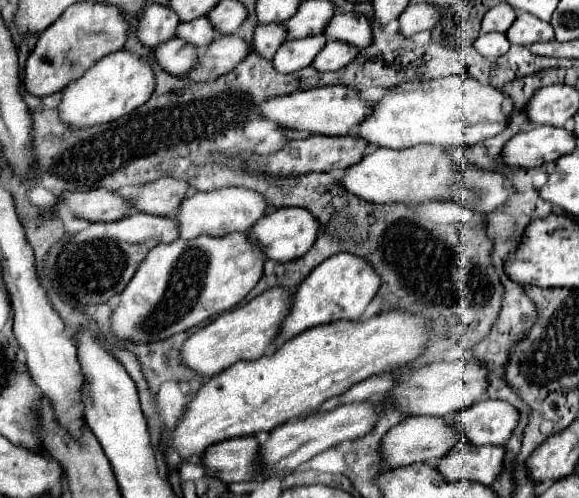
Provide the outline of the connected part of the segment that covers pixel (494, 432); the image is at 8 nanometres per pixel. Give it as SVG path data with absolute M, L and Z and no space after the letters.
M480 400L460 410L454 418L458 434L476 446L502 446L516 428L516 422L518 412L508 402L500 400Z

